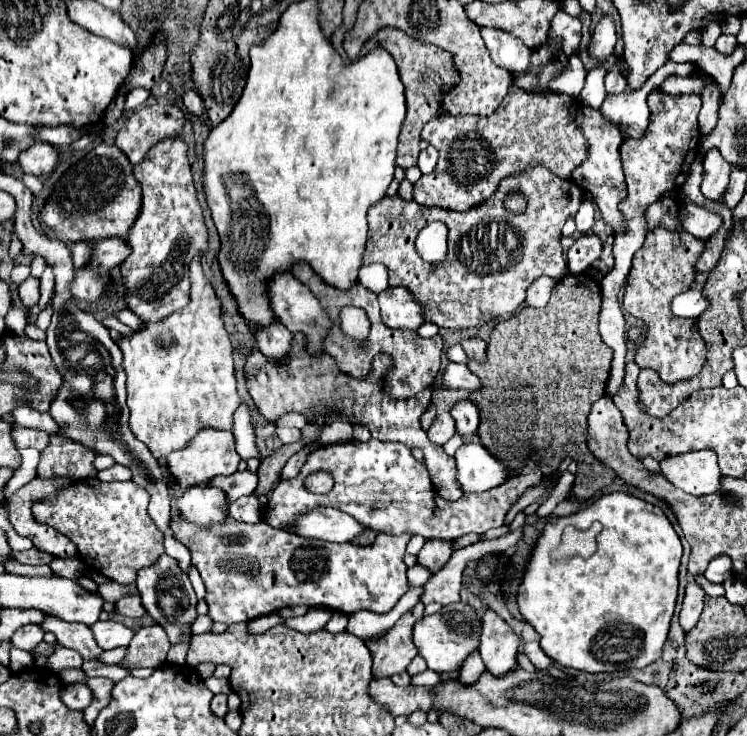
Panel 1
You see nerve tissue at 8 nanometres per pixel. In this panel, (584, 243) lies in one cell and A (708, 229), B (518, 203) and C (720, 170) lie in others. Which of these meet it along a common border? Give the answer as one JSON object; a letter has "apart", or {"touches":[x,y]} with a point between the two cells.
{"A":"apart","B":"apart","C":"apart"}

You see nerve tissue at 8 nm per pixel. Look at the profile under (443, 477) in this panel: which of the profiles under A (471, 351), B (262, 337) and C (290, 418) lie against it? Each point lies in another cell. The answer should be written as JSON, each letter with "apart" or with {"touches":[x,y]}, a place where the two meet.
{"A":"apart","B":{"touches":[273,360]},"C":{"touches":[296,412]}}

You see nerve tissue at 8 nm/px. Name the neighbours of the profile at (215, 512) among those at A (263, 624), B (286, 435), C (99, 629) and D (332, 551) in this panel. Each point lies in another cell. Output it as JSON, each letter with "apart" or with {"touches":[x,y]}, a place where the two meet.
{"A":"apart","B":"apart","C":"apart","D":{"touches":[198,525]}}

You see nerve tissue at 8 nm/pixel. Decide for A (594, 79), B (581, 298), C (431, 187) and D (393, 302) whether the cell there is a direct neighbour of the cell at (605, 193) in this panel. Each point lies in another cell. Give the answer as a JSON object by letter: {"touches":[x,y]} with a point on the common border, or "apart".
{"A":{"touches":[589,106]},"B":"apart","C":{"touches":[585,139]},"D":"apart"}

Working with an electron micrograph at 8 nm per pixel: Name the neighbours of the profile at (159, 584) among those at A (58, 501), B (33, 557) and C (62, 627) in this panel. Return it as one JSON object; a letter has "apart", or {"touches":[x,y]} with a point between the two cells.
{"A":{"touches":[147,566]},"B":"apart","C":"apart"}

